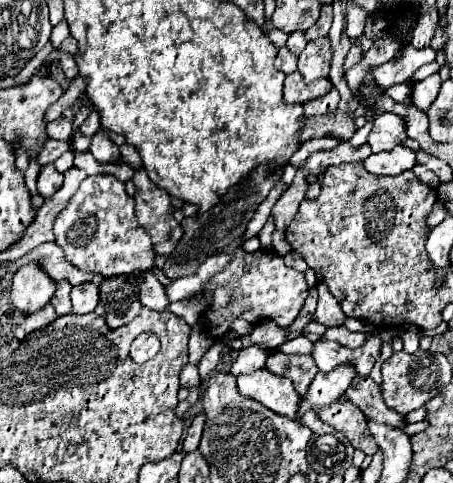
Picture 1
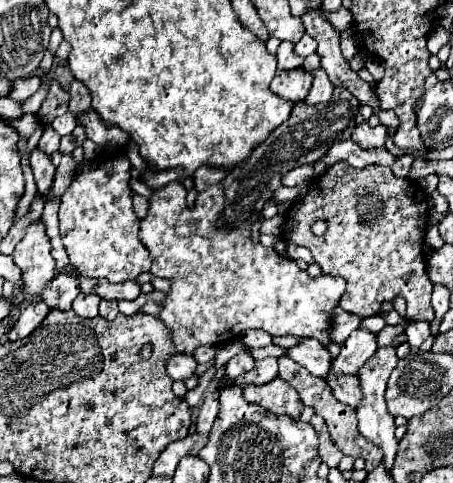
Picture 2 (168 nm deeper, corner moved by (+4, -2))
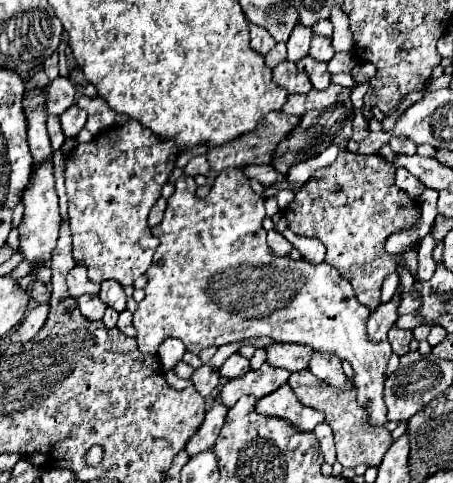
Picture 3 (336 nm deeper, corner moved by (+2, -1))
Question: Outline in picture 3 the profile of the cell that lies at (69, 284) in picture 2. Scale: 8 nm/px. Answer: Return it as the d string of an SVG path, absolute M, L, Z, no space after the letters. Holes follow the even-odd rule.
M76 265L76 267L68 273L68 279L66 279L66 281L68 281L68 291L70 291L70 295L72 295L74 299L78 299L78 297L82 297L82 295L86 295L86 293L96 295L96 293L100 291L100 285L88 279L88 271L84 269L84 265Z

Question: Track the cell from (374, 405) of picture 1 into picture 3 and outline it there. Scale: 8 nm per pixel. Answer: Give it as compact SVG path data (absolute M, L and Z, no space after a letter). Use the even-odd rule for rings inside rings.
M312 353L312 361L308 367L318 379L326 381L332 387L342 387L348 383L348 377L342 371L342 359L334 353Z

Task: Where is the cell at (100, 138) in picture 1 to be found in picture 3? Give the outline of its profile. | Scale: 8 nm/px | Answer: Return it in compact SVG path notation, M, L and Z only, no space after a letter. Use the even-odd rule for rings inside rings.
M80 97L76 105L88 113L86 129L90 133L108 131L110 127L128 121L128 117L124 117L122 113L114 113L114 109L108 109L108 103L102 97Z

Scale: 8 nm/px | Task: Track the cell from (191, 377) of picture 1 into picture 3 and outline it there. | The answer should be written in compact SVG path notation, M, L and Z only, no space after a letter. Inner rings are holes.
M164 339L160 349L158 349L158 357L160 357L160 363L166 371L170 371L178 361L182 361L182 355L184 355L184 343L180 343L178 339Z

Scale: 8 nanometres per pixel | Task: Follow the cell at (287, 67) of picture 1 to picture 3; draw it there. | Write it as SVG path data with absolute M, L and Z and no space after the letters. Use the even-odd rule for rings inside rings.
M298 23L288 39L288 61L300 61L302 57L308 55L310 49L310 41L312 41L312 29L304 27L302 23Z

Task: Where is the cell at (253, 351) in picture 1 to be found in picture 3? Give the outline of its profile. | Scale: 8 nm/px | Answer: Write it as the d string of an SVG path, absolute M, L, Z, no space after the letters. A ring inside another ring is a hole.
M234 353L234 355L230 355L230 357L224 361L224 365L220 367L220 375L222 375L224 379L238 379L238 377L242 377L242 375L246 375L246 373L250 371L248 363L250 363L250 361L248 361L246 357Z

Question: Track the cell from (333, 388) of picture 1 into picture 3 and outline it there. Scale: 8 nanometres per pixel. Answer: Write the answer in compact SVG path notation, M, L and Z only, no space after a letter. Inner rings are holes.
M400 289L388 303L380 303L368 321L368 335L372 341L384 341L388 331L398 319L398 305L400 305Z

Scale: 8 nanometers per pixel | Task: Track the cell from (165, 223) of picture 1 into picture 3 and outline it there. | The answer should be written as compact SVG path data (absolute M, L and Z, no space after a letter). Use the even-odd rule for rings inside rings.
M238 167L221 171L204 199L196 197L194 177L182 175L176 181L176 191L168 199L164 219L152 229L152 233L160 239L160 245L150 269L146 271L146 297L134 313L138 349L154 355L160 341L176 337L188 351L200 353L204 347L222 347L228 343L246 341L250 337L270 337L276 343L298 343L310 345L314 351L330 351L344 357L354 367L358 401L364 409L368 409L370 423L374 427L384 427L388 419L382 391L392 347L388 341L368 341L366 323L372 311L356 301L350 281L346 281L336 267L274 255L266 243L266 231L262 227L264 217L264 199L252 191L250 179Z

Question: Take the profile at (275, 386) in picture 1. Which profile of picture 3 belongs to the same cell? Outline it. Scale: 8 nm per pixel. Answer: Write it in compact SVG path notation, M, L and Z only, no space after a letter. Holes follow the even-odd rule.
M282 385L274 393L258 399L256 411L266 417L286 419L286 421L290 421L290 425L294 425L296 429L300 429L304 433L314 431L314 427L324 421L324 413L302 405L296 399L296 395L292 393L290 385Z

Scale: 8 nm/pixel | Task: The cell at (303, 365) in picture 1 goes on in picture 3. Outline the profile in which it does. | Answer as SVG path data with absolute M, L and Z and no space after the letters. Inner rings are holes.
M298 371L290 375L288 385L292 387L300 403L304 403L306 407L318 409L326 415L326 423L332 427L336 437L338 461L344 467L356 467L356 465L378 467L382 463L382 457L394 439L386 429L372 429L372 425L368 425L368 413L364 413L364 407L358 405L356 387L352 383L348 383L344 389L332 389L332 385L316 379L310 371Z

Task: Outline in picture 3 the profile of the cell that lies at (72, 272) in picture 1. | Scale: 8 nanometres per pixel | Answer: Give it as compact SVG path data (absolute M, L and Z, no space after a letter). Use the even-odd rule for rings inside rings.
M104 281L98 295L112 309L116 309L116 311L124 311L126 309L126 295L124 295L124 287L120 283L116 283L116 281Z

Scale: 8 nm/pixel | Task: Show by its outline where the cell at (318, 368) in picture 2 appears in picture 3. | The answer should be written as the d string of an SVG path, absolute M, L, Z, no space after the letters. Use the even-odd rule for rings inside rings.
M272 343L266 349L266 361L272 367L284 367L288 371L308 369L312 349L308 345L290 345L290 343Z

